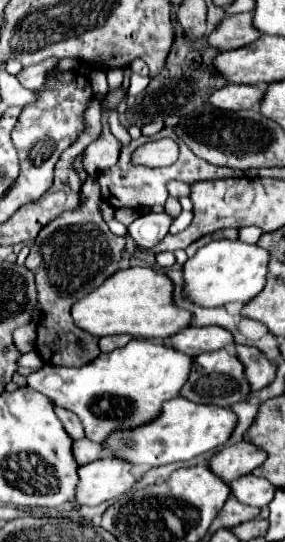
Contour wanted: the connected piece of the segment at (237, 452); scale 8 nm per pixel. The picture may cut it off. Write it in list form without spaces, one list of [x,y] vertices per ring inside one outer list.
[[[236,443],[230,447],[224,447],[220,453],[216,453],[210,459],[210,469],[220,475],[226,483],[244,477],[252,473],[256,467],[260,467],[266,461],[266,451],[252,445],[252,443]]]

